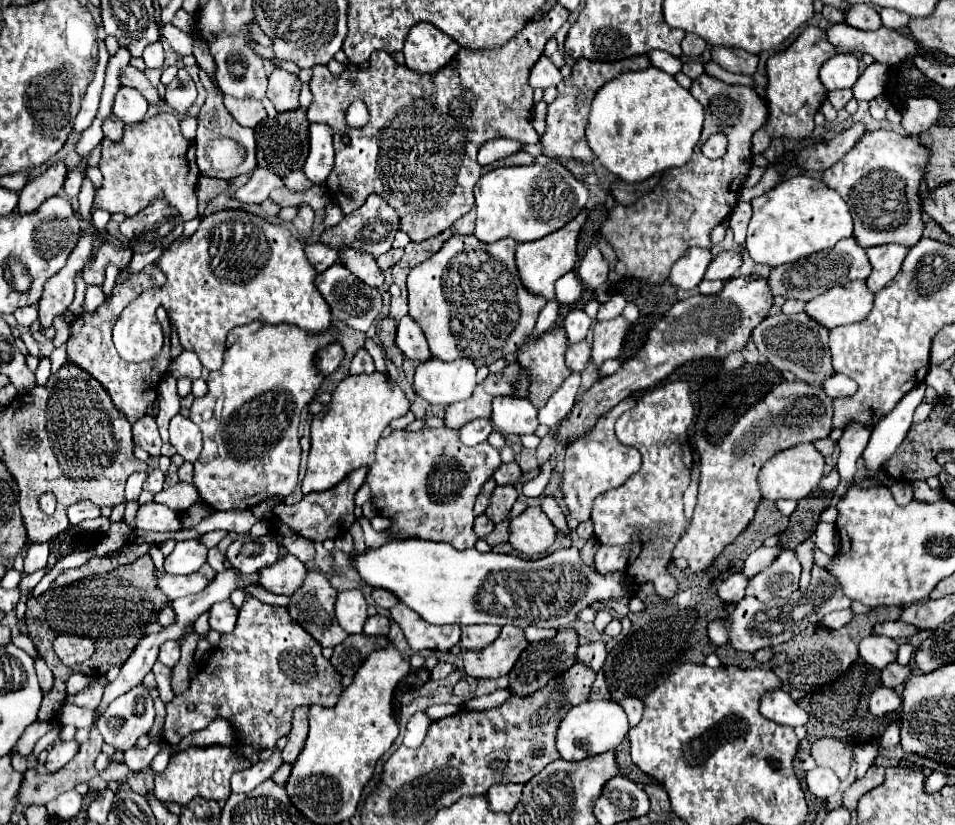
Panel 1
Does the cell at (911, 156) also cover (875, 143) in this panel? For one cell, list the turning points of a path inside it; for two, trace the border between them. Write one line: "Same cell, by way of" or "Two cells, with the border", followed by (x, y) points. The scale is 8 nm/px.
Same cell, by way of (891, 157)

